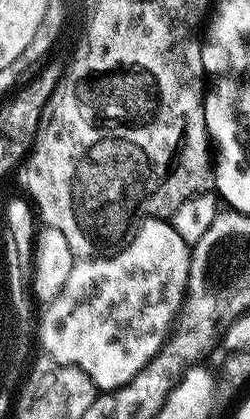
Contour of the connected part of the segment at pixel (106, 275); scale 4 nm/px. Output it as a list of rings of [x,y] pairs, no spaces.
[[[147,218],[118,254],[112,254],[110,258],[74,261],[63,292],[59,292],[59,296],[55,296],[55,300],[42,309],[45,311],[41,314],[41,327],[35,330],[36,337],[41,337],[41,346],[45,349],[42,351],[59,364],[71,364],[87,372],[98,391],[108,392],[127,386],[171,338],[173,321],[178,321],[185,302],[190,251],[190,243],[179,236],[172,221]]]

